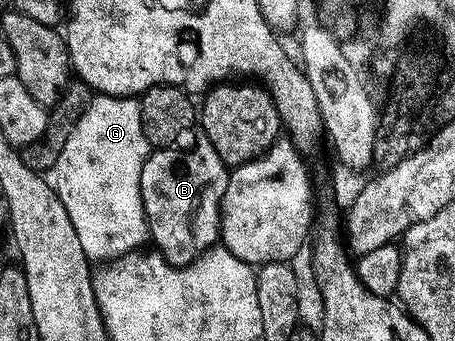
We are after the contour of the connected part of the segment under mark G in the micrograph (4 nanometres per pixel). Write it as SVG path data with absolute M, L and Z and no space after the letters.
M100 93L92 97L94 99L86 105L77 124L70 129L48 178L54 193L63 200L65 208L74 218L75 233L86 260L112 261L120 255L138 250L144 244L141 242L146 242L147 220L141 204L141 170L145 168L145 161L151 154L151 144L141 124L141 104L136 98Z

